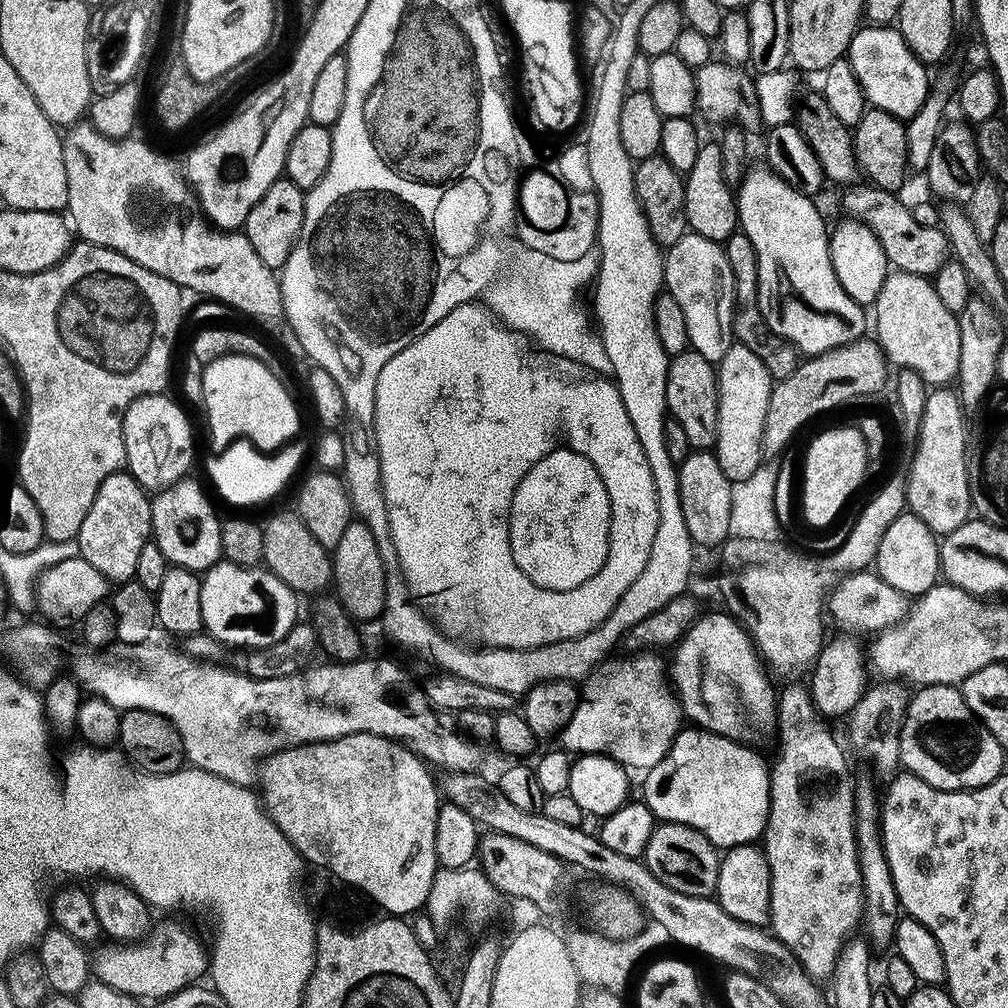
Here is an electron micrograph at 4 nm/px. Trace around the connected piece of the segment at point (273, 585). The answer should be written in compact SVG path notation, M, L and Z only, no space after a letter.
M221 559L200 576L202 586L202 622L203 631L209 632L220 644L229 644L232 650L251 650L274 646L298 622L296 616L297 593L290 586L270 572L264 566L248 567L235 564L234 561Z

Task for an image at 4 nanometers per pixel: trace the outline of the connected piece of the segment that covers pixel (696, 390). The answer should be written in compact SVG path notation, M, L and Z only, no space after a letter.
M691 350L671 357L666 374L666 402L668 403L667 415L682 426L693 449L715 449L718 430L718 382L716 364L713 361L702 358L702 354Z

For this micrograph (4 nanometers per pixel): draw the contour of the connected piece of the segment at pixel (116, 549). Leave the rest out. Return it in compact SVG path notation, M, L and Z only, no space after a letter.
M121 470L106 478L98 488L94 502L87 511L86 519L82 522L82 530L78 530L76 540L80 547L81 558L95 566L109 582L131 581L140 568L140 555L144 547L150 544L152 536L152 503L147 491L127 471Z

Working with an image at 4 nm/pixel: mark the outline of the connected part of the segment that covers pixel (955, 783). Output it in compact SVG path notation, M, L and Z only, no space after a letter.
M929 684L921 687L920 692L911 697L908 701L908 712L904 716L904 721L900 727L900 762L901 765L907 771L913 772L918 778L922 778L922 782L926 782L930 786L934 786L938 790L950 790L950 791L970 791L972 788L978 788L986 786L987 783L994 782L995 779L1005 771L1004 768L1004 752L1006 752L1005 745L998 742L998 738L994 738L994 734L990 734L990 730L986 730L986 726L976 716L971 714L965 715L965 720L959 720L955 716L956 707L959 709L964 703L962 694L960 693L959 687L950 684Z

